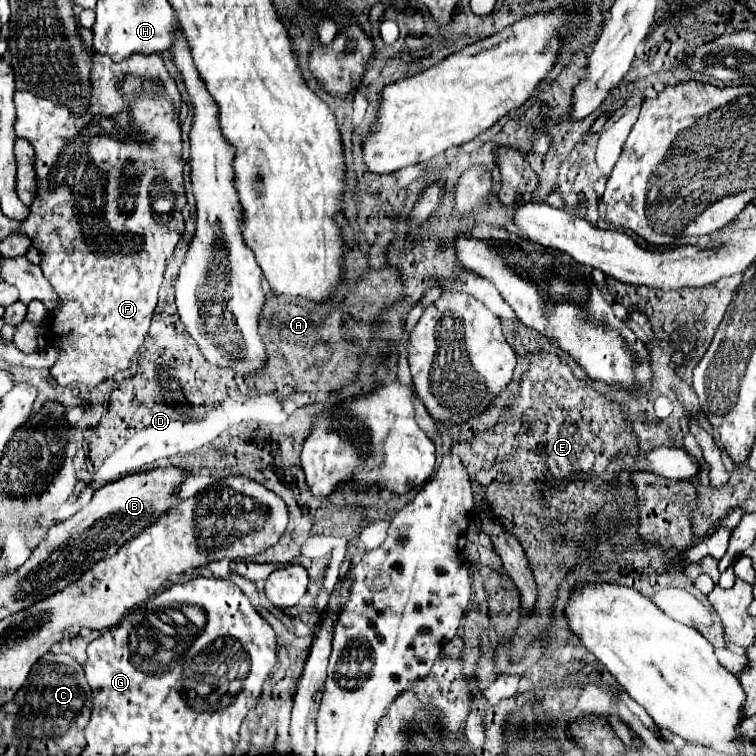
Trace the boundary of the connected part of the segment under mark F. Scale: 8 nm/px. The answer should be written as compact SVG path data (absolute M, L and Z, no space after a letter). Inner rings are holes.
M93 54L93 96L91 96L91 112L87 118L73 118L67 108L55 106L47 98L37 98L33 94L15 94L15 108L17 108L17 118L15 118L15 136L25 138L31 142L35 150L35 172L39 178L37 184L37 194L43 194L43 206L33 204L31 206L31 216L29 216L29 232L27 236L33 238L35 248L43 250L43 260L41 260L41 270L45 278L51 282L55 288L57 296L61 298L63 306L53 310L47 320L47 342L51 346L63 348L57 364L51 368L53 378L61 384L77 384L77 386L97 386L99 382L113 378L117 372L123 372L131 366L131 358L135 352L141 348L145 342L145 336L149 332L149 324L157 306L157 292L163 280L165 272L165 262L173 254L177 242L183 238L183 206L187 204L185 198L185 188L183 188L183 160L181 160L181 128L179 128L179 108L181 108L181 94L177 90L175 80L167 72L163 64L163 56L153 54L153 56L131 56L123 60L121 64L115 64L109 56L103 54ZM75 132L77 132L77 156L75 152L67 152L75 144Z

